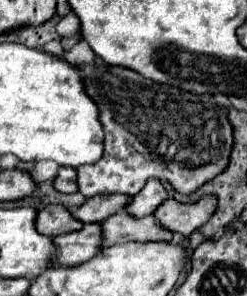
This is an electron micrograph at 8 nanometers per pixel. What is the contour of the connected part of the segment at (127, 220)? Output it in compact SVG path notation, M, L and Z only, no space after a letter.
M124 211L108 217L102 223L102 235L104 235L102 247L110 247L116 243L124 243L124 241L138 241L138 243L172 241L172 233L162 229L152 215L136 219Z

